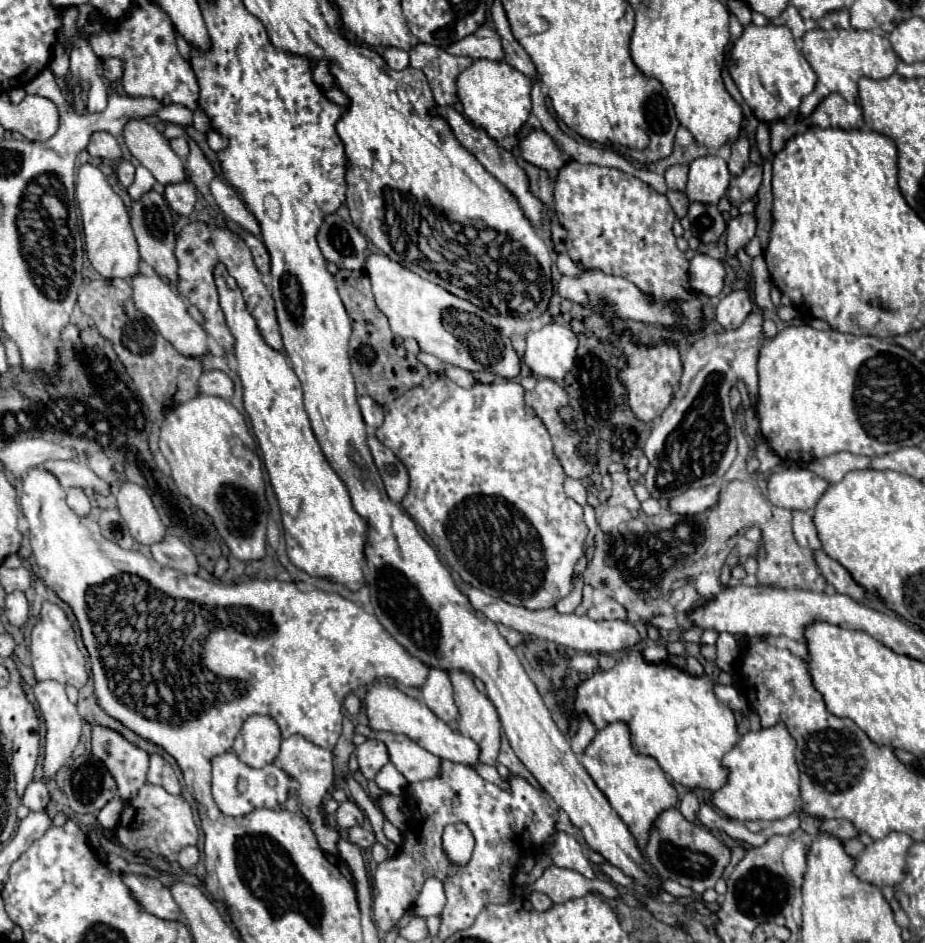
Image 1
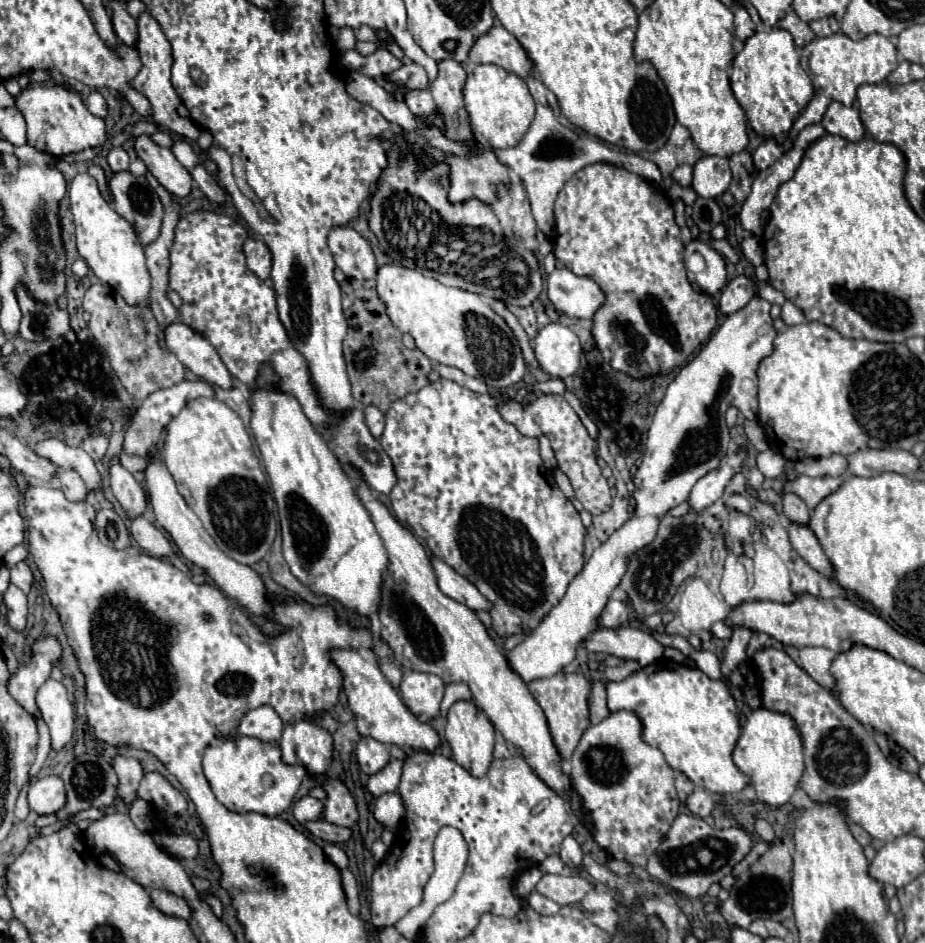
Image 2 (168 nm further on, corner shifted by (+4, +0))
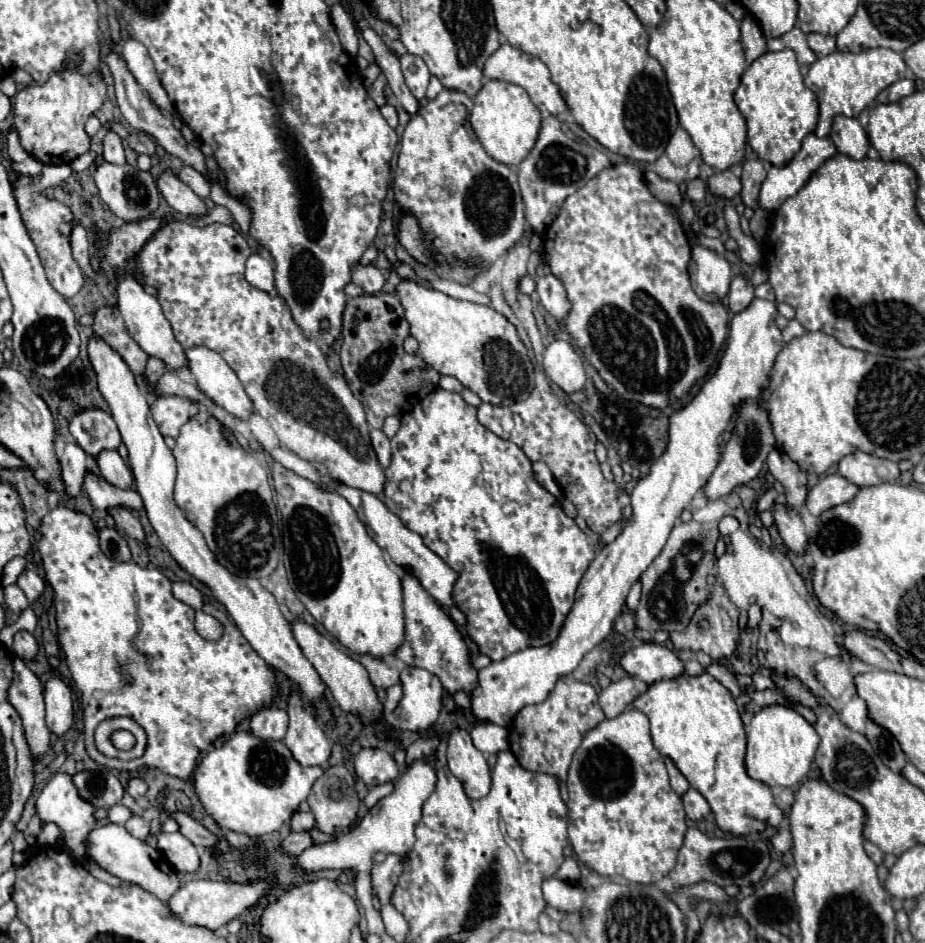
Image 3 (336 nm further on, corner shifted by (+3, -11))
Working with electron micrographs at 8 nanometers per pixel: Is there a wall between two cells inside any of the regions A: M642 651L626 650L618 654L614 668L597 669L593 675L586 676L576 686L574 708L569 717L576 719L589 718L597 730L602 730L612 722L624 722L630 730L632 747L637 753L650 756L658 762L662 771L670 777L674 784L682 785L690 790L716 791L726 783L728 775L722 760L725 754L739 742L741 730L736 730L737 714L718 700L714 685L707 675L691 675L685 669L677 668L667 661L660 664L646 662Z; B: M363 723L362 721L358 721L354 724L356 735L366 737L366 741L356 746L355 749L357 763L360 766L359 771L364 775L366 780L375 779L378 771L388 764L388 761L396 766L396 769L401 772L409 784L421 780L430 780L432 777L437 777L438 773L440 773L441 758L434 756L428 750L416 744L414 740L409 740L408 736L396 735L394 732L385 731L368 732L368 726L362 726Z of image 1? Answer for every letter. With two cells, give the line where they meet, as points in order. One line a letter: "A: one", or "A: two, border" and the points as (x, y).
A: one
B: two, border (366, 739), (373, 738), (381, 741), (385, 745), (389, 760)

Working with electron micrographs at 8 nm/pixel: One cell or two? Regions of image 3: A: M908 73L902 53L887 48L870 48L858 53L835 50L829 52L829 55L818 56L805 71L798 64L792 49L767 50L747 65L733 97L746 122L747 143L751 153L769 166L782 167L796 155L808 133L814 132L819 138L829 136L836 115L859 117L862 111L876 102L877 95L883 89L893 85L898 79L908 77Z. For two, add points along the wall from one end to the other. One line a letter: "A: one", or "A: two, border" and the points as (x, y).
A: two, border (804, 71), (803, 83), (816, 96), (818, 102), (818, 116), (814, 131)

